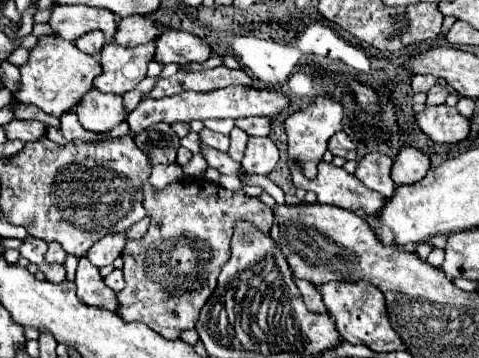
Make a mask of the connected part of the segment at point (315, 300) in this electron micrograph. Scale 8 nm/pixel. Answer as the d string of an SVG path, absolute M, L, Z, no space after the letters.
M296 279L296 285L298 285L298 289L300 289L300 293L302 293L302 299L304 299L304 303L306 303L306 307L308 307L310 311L316 311L316 313L326 313L326 311L328 311L326 305L324 305L324 301L322 301L320 291L318 291L310 281L306 281L306 279Z

